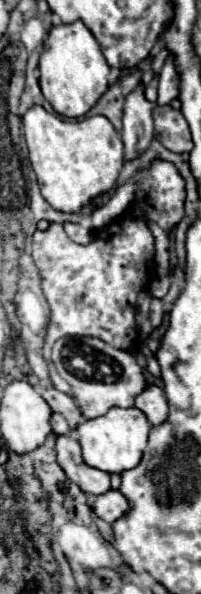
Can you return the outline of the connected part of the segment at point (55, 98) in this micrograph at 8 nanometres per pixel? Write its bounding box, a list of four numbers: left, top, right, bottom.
[39,23,109,117]

